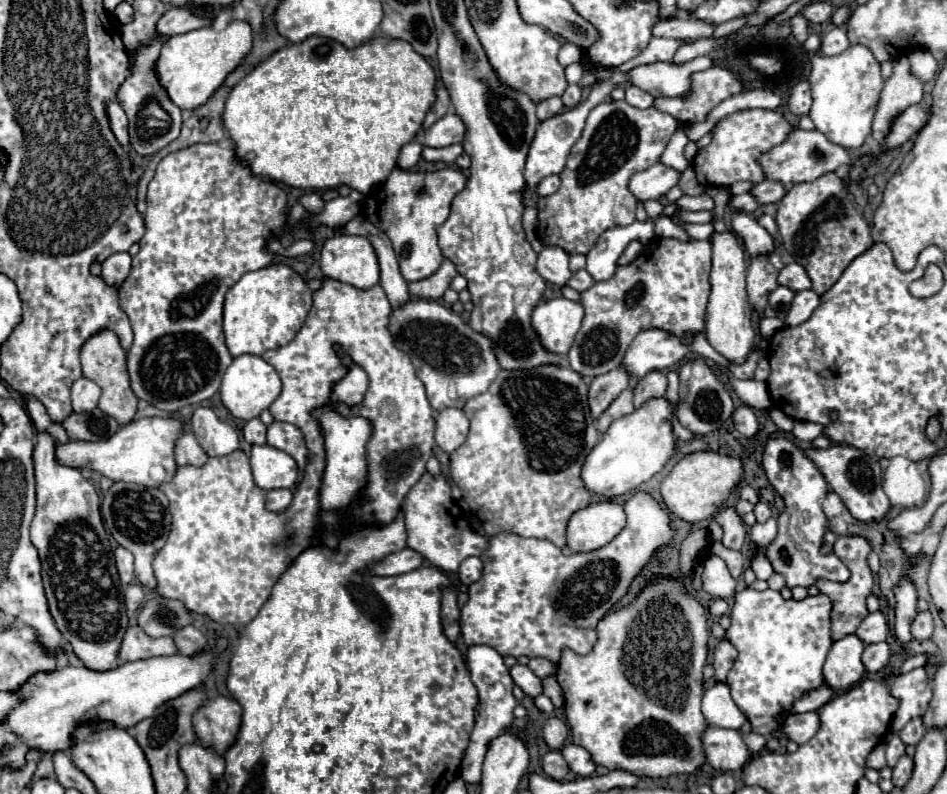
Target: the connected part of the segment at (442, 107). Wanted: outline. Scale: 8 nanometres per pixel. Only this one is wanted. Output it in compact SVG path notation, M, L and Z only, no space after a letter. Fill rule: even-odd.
M441 87L441 89L437 89L437 99L435 99L435 103L431 105L431 109L429 109L429 113L427 113L427 117L425 117L425 121L423 121L423 129L429 129L429 125L433 125L437 119L441 119L447 111L449 111L449 107L451 107L451 101L449 101L449 93L447 93L447 89L445 87Z

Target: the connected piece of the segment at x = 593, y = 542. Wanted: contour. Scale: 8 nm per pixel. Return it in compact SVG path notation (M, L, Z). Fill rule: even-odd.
M597 501L577 511L567 525L567 547L573 553L605 547L625 527L625 511L615 501Z

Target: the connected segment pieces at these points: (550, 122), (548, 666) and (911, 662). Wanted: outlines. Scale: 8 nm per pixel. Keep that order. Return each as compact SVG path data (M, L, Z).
M615 71L609 79L603 79L603 81L599 81L597 85L593 85L591 95L587 97L587 101L579 103L579 105L577 105L575 109L571 109L571 111L565 111L565 113L555 115L555 117L551 117L551 119L547 119L547 121L541 123L541 127L537 129L535 139L533 139L531 147L529 147L529 155L527 155L527 163L525 163L525 181L527 181L527 187L535 187L543 177L547 177L547 175L559 175L559 173L563 171L571 147L575 145L575 141L577 141L577 139L581 137L581 133L583 133L585 119L587 119L589 111L591 111L595 105L603 103L605 97L613 91L613 87L617 87L617 85L627 85L627 83L629 83L629 75L627 75L625 71Z
M533 657L533 659L529 659L527 665L541 679L545 679L545 677L549 677L553 673L553 663L549 659L545 659L545 657Z
M911 655L911 657L897 669L897 673L909 673L911 669L923 667L923 665L925 665L925 657L923 657L923 655Z

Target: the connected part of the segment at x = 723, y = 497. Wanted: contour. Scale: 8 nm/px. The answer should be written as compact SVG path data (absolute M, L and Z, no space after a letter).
M713 451L691 453L691 455L685 455L671 469L671 473L661 481L659 491L661 491L663 503L675 517L687 523L697 523L697 521L711 519L711 515L715 515L727 503L729 493L741 481L741 473L743 473L743 465L735 457L719 455Z

